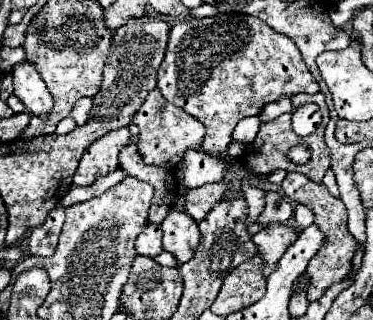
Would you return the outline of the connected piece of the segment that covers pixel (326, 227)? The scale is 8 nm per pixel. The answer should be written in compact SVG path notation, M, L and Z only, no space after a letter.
M287 173L287 177L281 183L281 189L289 197L289 201L303 203L313 211L315 225L325 235L323 247L317 251L317 255L307 265L307 273L311 277L311 287L307 291L307 299L313 301L313 299L321 297L321 291L325 291L327 285L333 285L333 283L346 279L351 274L351 263L356 249L356 241L347 229L347 209L345 209L343 201L333 197L323 183L315 183L303 173Z

